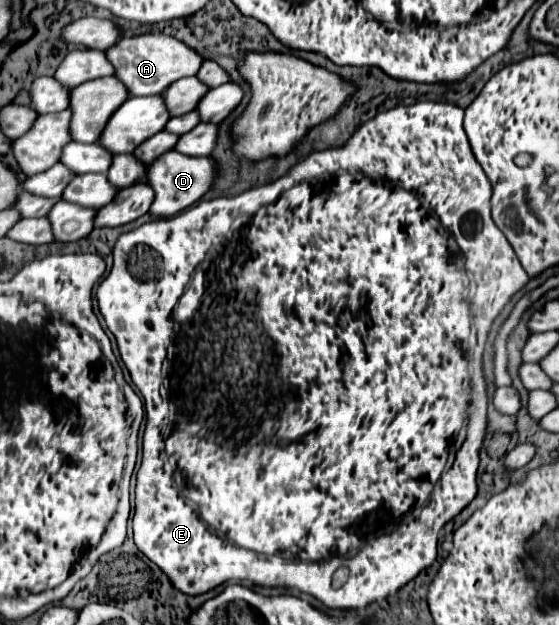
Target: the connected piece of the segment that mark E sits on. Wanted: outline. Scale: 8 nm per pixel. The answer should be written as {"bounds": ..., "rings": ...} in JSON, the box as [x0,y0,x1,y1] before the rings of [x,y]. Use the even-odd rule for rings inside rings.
{"bounds":[96,101,528,609],"rings":[[[426,101],[426,103],[414,103],[414,105],[410,105],[410,107],[396,107],[396,109],[392,109],[392,111],[384,111],[384,113],[382,113],[382,115],[376,115],[376,117],[374,117],[374,119],[370,119],[370,123],[368,123],[368,121],[366,121],[366,123],[364,123],[364,125],[362,125],[362,127],[360,127],[360,129],[358,129],[358,131],[356,131],[356,133],[354,133],[354,137],[352,137],[352,141],[350,141],[350,143],[346,143],[346,145],[344,145],[344,147],[338,147],[338,149],[326,149],[326,151],[318,151],[318,153],[312,153],[312,155],[310,155],[310,157],[308,157],[308,159],[306,159],[306,161],[302,161],[302,163],[300,163],[300,165],[296,165],[296,167],[294,167],[294,169],[292,169],[292,171],[288,171],[288,175],[284,175],[284,177],[282,177],[282,179],[278,179],[278,181],[274,181],[274,183],[270,183],[270,185],[266,185],[266,187],[258,187],[258,189],[250,189],[250,190],[247,190],[247,191],[245,191],[245,192],[244,192],[244,193],[242,193],[242,194],[240,194],[240,195],[238,195],[238,197],[232,197],[232,199],[226,199],[226,197],[220,197],[220,199],[212,199],[212,201],[200,201],[200,203],[196,203],[196,205],[194,205],[194,207],[188,207],[188,209],[184,209],[184,211],[180,211],[180,213],[178,213],[178,215],[174,215],[174,217],[166,217],[166,219],[158,219],[158,221],[150,221],[150,223],[144,223],[144,225],[142,225],[142,227],[138,227],[138,229],[134,229],[134,231],[130,231],[130,233],[124,233],[124,235],[122,235],[122,237],[120,237],[120,239],[118,239],[118,241],[116,241],[116,247],[114,247],[114,251],[112,251],[112,253],[114,253],[114,267],[112,267],[112,271],[110,271],[110,273],[108,273],[108,277],[106,277],[106,279],[104,279],[104,281],[102,281],[102,283],[100,283],[100,287],[98,287],[98,291],[96,291],[96,297],[98,297],[98,307],[100,307],[100,313],[102,313],[102,317],[104,317],[104,321],[106,321],[106,325],[108,325],[108,329],[110,329],[110,331],[112,331],[112,333],[114,333],[114,337],[116,337],[116,343],[118,343],[118,349],[120,349],[120,357],[122,357],[122,361],[124,361],[124,365],[126,365],[126,367],[128,367],[128,371],[130,371],[130,377],[132,377],[132,381],[134,381],[134,385],[136,385],[136,387],[138,387],[138,389],[140,389],[140,393],[142,393],[142,397],[144,397],[144,407],[146,407],[146,431],[144,431],[144,437],[142,437],[142,465],[140,465],[140,469],[138,469],[138,481],[136,481],[136,515],[134,515],[134,519],[132,519],[132,521],[134,521],[134,543],[136,543],[136,547],[138,547],[138,549],[140,549],[140,551],[142,551],[142,553],[144,553],[144,555],[146,555],[146,557],[148,557],[148,559],[150,559],[150,561],[154,561],[154,563],[156,563],[156,565],[158,565],[158,567],[160,567],[160,569],[162,569],[162,571],[164,571],[164,573],[166,573],[166,575],[168,575],[168,577],[170,577],[170,581],[172,581],[172,585],[174,585],[174,587],[176,587],[176,589],[180,589],[180,591],[184,591],[184,593],[188,593],[188,595],[198,595],[198,593],[204,593],[204,591],[208,591],[208,589],[214,589],[214,587],[216,587],[216,585],[222,585],[222,583],[226,583],[226,581],[252,581],[252,583],[258,583],[258,585],[268,585],[268,587],[272,587],[272,585],[284,585],[284,587],[298,587],[298,589],[300,589],[300,591],[306,591],[306,593],[312,593],[312,595],[314,595],[314,597],[316,597],[316,599],[318,599],[318,601],[322,601],[322,603],[324,603],[324,605],[326,605],[326,607],[330,607],[330,609],[358,609],[358,607],[366,607],[366,605],[368,605],[368,603],[372,603],[372,601],[378,601],[378,599],[382,599],[382,597],[386,597],[386,595],[388,595],[388,593],[394,593],[394,591],[398,591],[398,589],[400,589],[400,587],[402,587],[402,585],[406,585],[406,583],[408,583],[408,581],[410,581],[410,579],[414,579],[414,577],[416,577],[416,575],[418,575],[418,573],[420,573],[420,571],[422,571],[422,569],[424,569],[424,567],[428,567],[428,565],[432,565],[432,563],[434,563],[434,559],[436,559],[436,545],[438,545],[438,533],[440,533],[440,529],[442,529],[442,527],[444,527],[444,523],[446,523],[446,521],[450,521],[450,519],[452,519],[452,517],[454,517],[454,515],[458,515],[458,513],[460,513],[460,511],[462,511],[462,509],[464,509],[464,505],[466,505],[466,503],[470,503],[470,501],[472,501],[472,497],[474,497],[474,495],[476,495],[476,469],[478,469],[478,451],[480,451],[480,447],[482,447],[482,439],[484,439],[484,427],[486,427],[486,405],[489,405],[489,403],[490,403],[490,399],[489,399],[489,398],[488,398],[488,395],[487,395],[487,383],[486,383],[486,380],[485,380],[485,374],[484,374],[484,370],[483,370],[483,367],[482,367],[482,365],[483,365],[483,364],[482,364],[482,357],[483,357],[483,352],[484,352],[484,348],[485,348],[485,345],[486,345],[486,343],[487,343],[487,339],[488,339],[488,329],[490,329],[490,325],[492,325],[492,321],[494,321],[494,317],[496,317],[496,315],[498,315],[498,313],[500,313],[500,311],[502,311],[502,307],[504,307],[504,305],[506,305],[506,303],[508,303],[508,299],[510,299],[510,297],[512,297],[512,295],[514,295],[514,293],[516,293],[516,291],[518,291],[518,289],[520,289],[520,287],[522,287],[522,285],[524,285],[524,283],[526,283],[526,281],[528,281],[528,275],[526,275],[526,271],[524,271],[524,269],[522,269],[522,265],[520,265],[520,261],[518,261],[518,257],[516,257],[516,253],[514,253],[514,249],[512,249],[512,245],[510,245],[510,243],[508,243],[508,239],[506,239],[506,237],[504,237],[504,235],[502,235],[502,233],[500,233],[500,229],[498,229],[498,227],[496,227],[496,225],[495,225],[495,223],[494,223],[494,221],[493,221],[493,219],[492,219],[492,216],[491,216],[491,204],[490,204],[490,198],[491,198],[491,197],[492,197],[492,185],[490,185],[490,181],[488,181],[488,177],[486,177],[486,173],[484,173],[484,169],[482,169],[482,167],[480,167],[480,165],[478,165],[478,161],[476,161],[476,157],[474,157],[474,153],[472,153],[472,149],[470,149],[470,143],[468,143],[468,137],[466,137],[466,133],[464,133],[464,127],[462,127],[462,119],[464,119],[464,109],[460,109],[460,107],[458,107],[458,105],[452,105],[452,103],[434,103],[434,101]],[[472,215],[479,215],[479,216],[480,216],[480,217],[481,217],[481,219],[482,219],[482,223],[483,223],[483,226],[482,226],[482,227],[476,227],[476,223],[472,223]],[[466,271],[468,271],[468,273],[472,273],[472,277],[474,277],[474,281],[476,281],[476,295],[474,295],[474,299],[472,299],[472,303],[470,303],[470,297],[468,297],[468,275],[466,275]],[[470,311],[472,311],[472,325],[474,325],[474,331],[476,331],[476,341],[474,341],[474,347],[472,347],[472,349],[470,349],[470,350],[468,350],[468,351],[466,351],[466,352],[465,352],[465,357],[464,357],[464,353],[462,353],[462,349],[460,349],[460,341],[462,341],[462,339],[466,339],[466,337],[470,337]],[[170,317],[172,317],[172,329],[174,329],[174,353],[172,353],[172,355],[168,355],[168,359],[166,359],[166,347],[168,347],[168,343],[170,343],[170,337],[172,337],[172,329],[170,329]],[[464,413],[466,413],[466,429],[464,429],[464,431],[466,431],[466,439],[464,439],[464,441],[462,441],[462,447],[460,447],[460,449],[458,449],[458,455],[456,455],[456,459],[454,459],[454,465],[452,465],[452,467],[450,467],[450,471],[446,471],[446,477],[444,477],[444,485],[440,485],[440,483],[438,483],[438,481],[440,481],[440,477],[442,477],[442,473],[444,473],[444,461],[446,461],[446,455],[448,455],[448,451],[446,451],[446,445],[448,445],[448,439],[450,439],[450,435],[456,435],[456,433],[458,433],[458,431],[460,431],[460,427],[462,427],[462,425],[464,425]],[[202,417],[204,417],[204,441],[210,441],[210,449],[206,449],[206,453],[202,453]],[[162,429],[166,429],[166,449],[162,449],[162,441],[164,441],[164,433],[162,433]],[[248,441],[256,441],[256,445],[258,445],[258,447],[256,447],[256,445],[254,445],[254,447],[252,447],[252,445],[250,445],[250,443],[248,443]],[[186,501],[188,501],[188,503],[190,503],[190,505],[192,505],[192,503],[196,503],[196,505],[198,505],[198,509],[200,509],[200,515],[198,515],[198,513],[196,513],[196,511],[194,511],[194,509],[190,509],[190,505],[186,505]],[[206,521],[208,521],[208,523],[212,523],[212,525],[214,525],[214,527],[216,527],[216,525],[218,525],[218,529],[220,529],[220,531],[222,531],[222,533],[224,533],[224,537],[226,537],[226,539],[224,539],[224,537],[220,537],[220,533],[218,533],[218,531],[216,531],[216,529],[214,529],[214,527],[210,527],[210,525],[206,525]],[[380,533],[382,533],[382,537],[378,537],[378,541],[374,541],[374,545],[364,545],[364,541],[368,541],[368,539],[372,539],[372,537],[374,537],[374,535],[380,535]],[[250,549],[254,549],[254,551],[260,551],[260,553],[266,553],[266,555],[280,555],[280,552],[284,552],[284,551],[288,551],[288,557],[258,557],[258,553],[250,553]],[[330,553],[354,553],[354,557],[346,557],[346,563],[348,563],[348,567],[350,567],[350,577],[348,577],[348,581],[346,581],[346,583],[344,583],[344,585],[342,585],[342,587],[340,587],[340,589],[334,589],[334,587],[332,587],[332,573],[334,573],[334,571],[336,571],[336,569],[338,569],[338,567],[340,567],[340,565],[342,565],[342,557],[328,557],[328,555],[330,555]]]}

